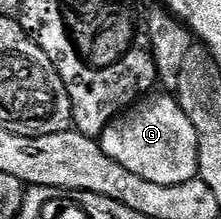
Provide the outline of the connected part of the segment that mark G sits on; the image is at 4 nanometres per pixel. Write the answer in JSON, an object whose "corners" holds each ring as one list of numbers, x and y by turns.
{"corners":[[161,93,165,95,150,94,148,97,142,98,136,105,128,108,124,113,117,116,112,123,107,124,103,129,103,133,99,137,99,142,103,153,107,153,107,157,111,157,111,161,119,161,119,165,123,165,123,169,127,169,127,173,135,173,135,177,143,177,143,181,155,181,155,185,183,185,183,181,191,181,198,178,199,172,199,137,195,125,191,125,191,117,187,117,187,113,183,113,181,104,176,98,169,93]]}

